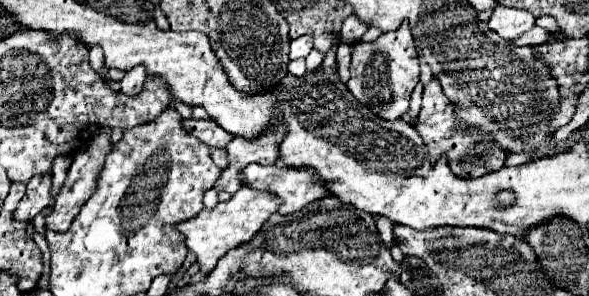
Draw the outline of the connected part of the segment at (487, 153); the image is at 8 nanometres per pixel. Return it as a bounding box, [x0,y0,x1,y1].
[417,79,505,179]

